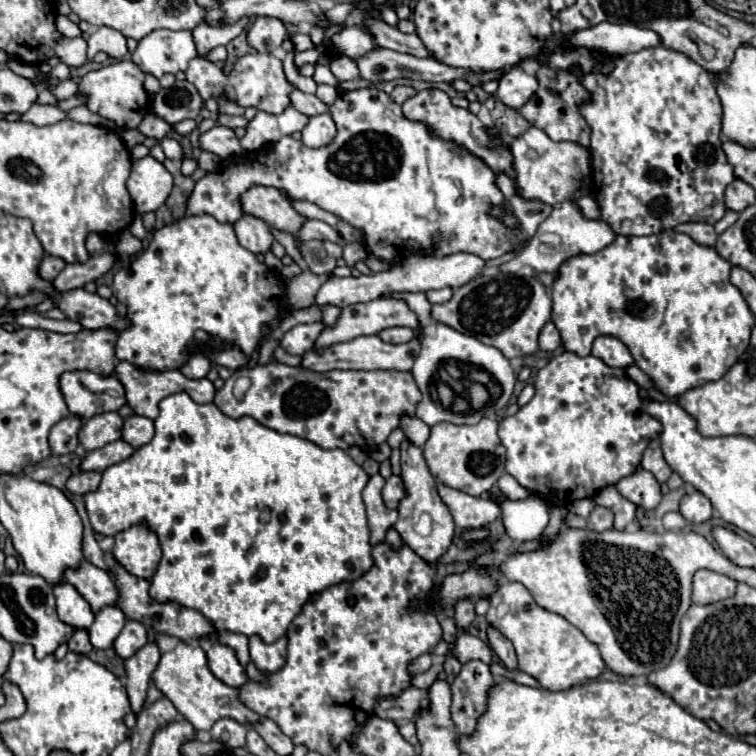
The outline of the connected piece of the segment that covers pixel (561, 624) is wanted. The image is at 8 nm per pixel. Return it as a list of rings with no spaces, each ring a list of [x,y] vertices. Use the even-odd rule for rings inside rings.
[[[504,580],[500,588],[490,596],[486,620],[492,628],[496,628],[504,638],[514,644],[520,670],[534,676],[544,690],[568,690],[576,684],[598,678],[606,670],[606,664],[596,644],[592,644],[578,628],[568,624],[562,616],[540,608],[522,584]]]

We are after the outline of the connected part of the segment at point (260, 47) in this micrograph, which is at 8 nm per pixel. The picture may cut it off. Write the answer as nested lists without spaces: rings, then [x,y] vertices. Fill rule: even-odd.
[[[256,18],[246,32],[248,44],[258,52],[272,52],[280,48],[284,38],[286,30],[278,18]]]

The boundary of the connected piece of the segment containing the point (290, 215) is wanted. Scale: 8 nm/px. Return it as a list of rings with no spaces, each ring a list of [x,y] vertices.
[[[254,186],[242,196],[242,208],[246,214],[252,214],[264,220],[270,228],[288,232],[296,236],[304,226],[306,218],[294,210],[292,202],[276,188]]]

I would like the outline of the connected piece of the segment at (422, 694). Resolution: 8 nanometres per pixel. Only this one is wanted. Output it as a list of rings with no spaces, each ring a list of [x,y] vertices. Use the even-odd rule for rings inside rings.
[[[406,688],[404,692],[400,692],[400,696],[378,700],[374,714],[380,718],[394,720],[394,722],[402,720],[402,718],[412,720],[414,714],[418,712],[418,708],[422,708],[426,704],[428,704],[428,692],[426,690]]]

